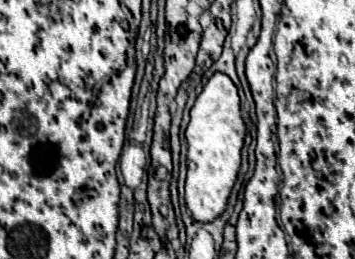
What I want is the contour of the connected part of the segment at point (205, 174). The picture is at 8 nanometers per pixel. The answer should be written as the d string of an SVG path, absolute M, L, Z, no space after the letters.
M214 73L198 95L186 127L188 141L188 175L186 175L186 205L192 217L200 223L214 221L224 213L230 191L240 169L240 151L246 135L246 125L240 117L240 97L232 79L224 73Z

